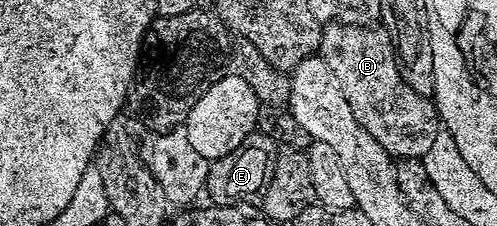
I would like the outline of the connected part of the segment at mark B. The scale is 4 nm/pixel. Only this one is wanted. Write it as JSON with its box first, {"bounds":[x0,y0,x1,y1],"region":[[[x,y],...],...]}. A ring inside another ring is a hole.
{"bounds":[319,23,443,160],"region":[[[326,23],[321,33],[321,49],[319,52],[322,59],[331,65],[331,73],[343,89],[343,97],[347,97],[347,105],[351,105],[351,113],[355,113],[355,121],[383,145],[383,149],[394,160],[420,159],[422,160],[435,145],[435,137],[443,130],[443,124],[437,114],[437,108],[432,98],[415,93],[407,81],[403,81],[402,69],[397,62],[397,49],[393,45],[393,37],[384,26],[370,25],[358,27],[351,23]]]}

